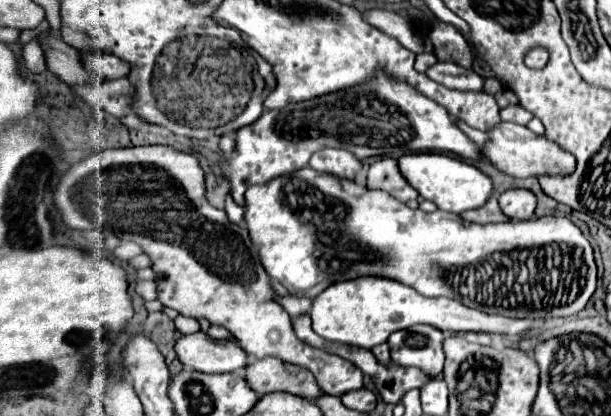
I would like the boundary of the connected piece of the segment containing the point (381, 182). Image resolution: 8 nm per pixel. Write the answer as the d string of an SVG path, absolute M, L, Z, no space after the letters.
M383 158L371 164L369 176L367 176L367 186L373 190L385 190L391 196L395 196L401 202L415 200L419 194L413 190L407 180L401 176L397 168L397 160L393 158Z

